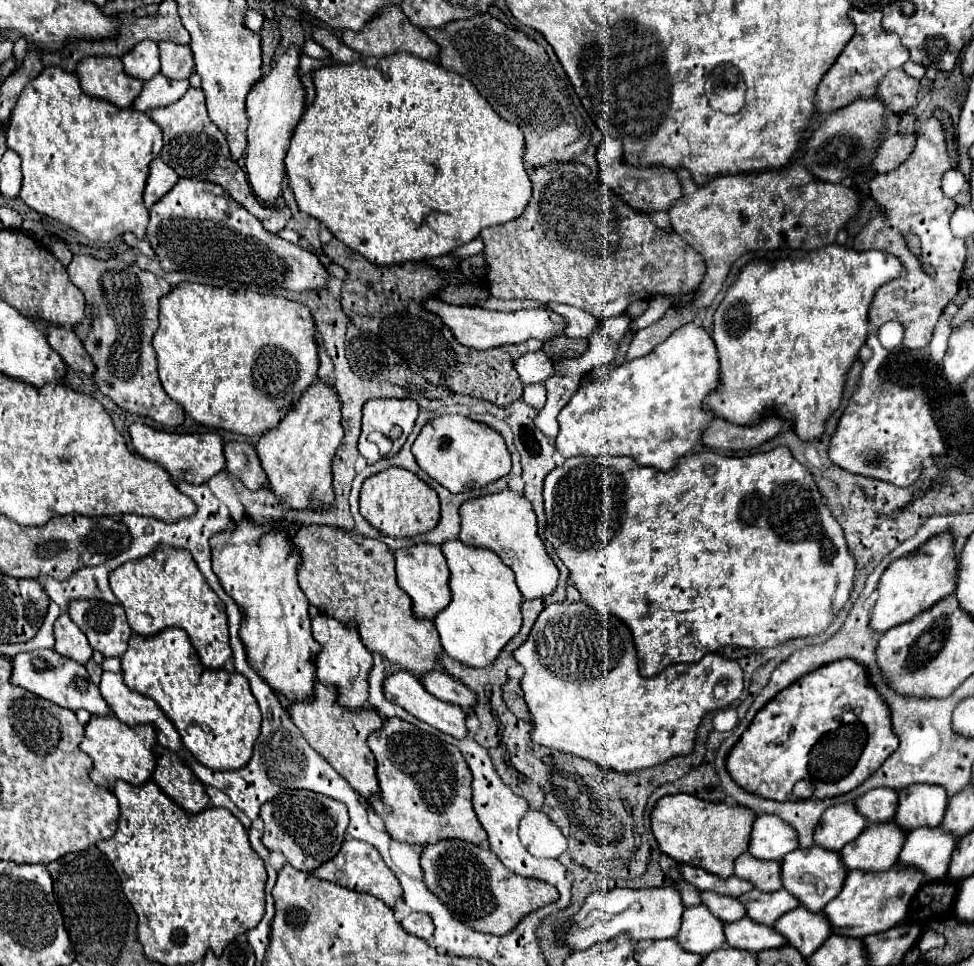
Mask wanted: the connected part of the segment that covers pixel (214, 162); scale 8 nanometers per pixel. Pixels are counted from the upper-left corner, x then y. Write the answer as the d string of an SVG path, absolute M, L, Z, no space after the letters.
M191 87L179 101L175 101L175 103L171 103L167 107L153 109L149 115L161 127L161 131L163 131L161 157L163 157L163 161L169 167L173 167L177 171L179 177L197 179L197 181L211 181L211 183L221 185L237 203L241 203L255 217L259 217L259 221L263 221L265 229L271 231L271 233L277 233L277 231L281 231L287 225L287 221L291 219L289 207L285 207L285 209L275 209L275 205L265 207L251 193L251 187L247 183L247 177L245 177L243 169L229 155L229 147L227 147L227 141L225 141L223 133L207 117L203 89Z

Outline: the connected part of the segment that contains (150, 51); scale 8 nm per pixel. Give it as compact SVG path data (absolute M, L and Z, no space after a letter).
M141 41L129 53L121 57L123 69L127 75L137 77L141 81L149 81L159 73L159 49L153 41Z

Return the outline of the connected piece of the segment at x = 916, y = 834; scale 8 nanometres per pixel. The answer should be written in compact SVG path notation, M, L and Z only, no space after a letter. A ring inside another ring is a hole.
M941 825L937 827L917 827L913 831L909 831L907 841L903 845L903 851L899 855L899 861L903 865L913 865L917 869L921 869L925 873L927 881L937 881L937 877L945 877L947 869L949 869L949 861L951 861L951 853L957 845L957 837L949 831L945 831Z

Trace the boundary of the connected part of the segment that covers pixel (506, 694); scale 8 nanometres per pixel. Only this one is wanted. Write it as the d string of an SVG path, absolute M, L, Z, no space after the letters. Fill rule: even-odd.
M507 681L503 685L503 701L509 707L509 711L521 719L521 721L529 721L529 713L527 713L527 703L523 699L523 691L519 687L519 681Z

